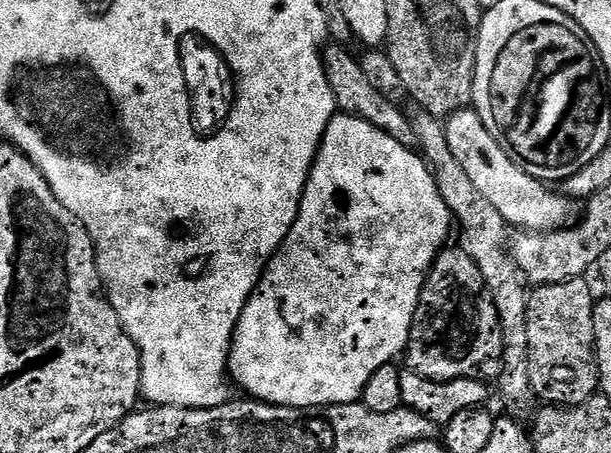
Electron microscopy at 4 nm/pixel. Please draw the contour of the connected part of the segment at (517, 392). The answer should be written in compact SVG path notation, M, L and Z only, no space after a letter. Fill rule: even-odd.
M418 111L418 116L412 117L413 129L424 159L427 161L433 179L443 202L449 208L452 219L461 227L459 246L479 266L485 279L485 287L491 293L492 311L497 311L497 320L501 323L501 336L505 339L505 356L500 357L501 375L499 385L505 400L517 412L525 412L529 403L534 403L531 374L529 373L529 343L527 342L527 306L529 292L527 281L522 276L519 266L513 260L511 251L511 228L506 224L503 214L479 194L475 182L459 166L455 154L451 154L451 146L447 146L447 134L444 123L432 112ZM510 232L510 236L509 236Z

